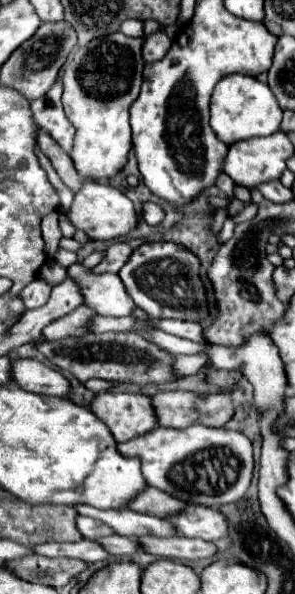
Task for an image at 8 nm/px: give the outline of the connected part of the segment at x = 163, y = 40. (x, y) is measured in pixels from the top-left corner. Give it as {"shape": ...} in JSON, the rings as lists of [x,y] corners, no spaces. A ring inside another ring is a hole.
{"shape":[[[155,32],[155,34],[145,36],[143,48],[141,48],[143,60],[145,60],[145,62],[157,62],[157,60],[161,60],[161,58],[167,54],[171,42],[173,42],[173,40],[171,40],[165,32]]]}

